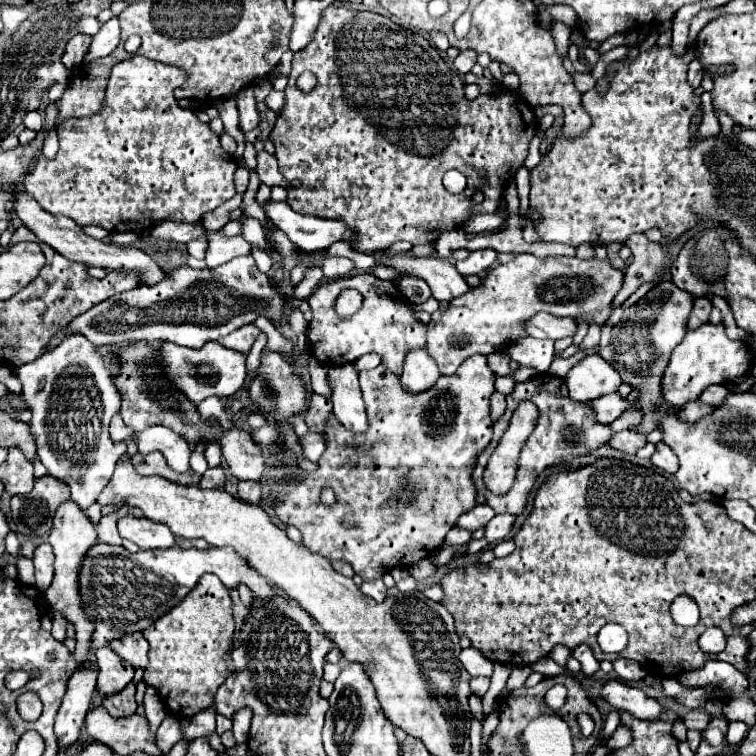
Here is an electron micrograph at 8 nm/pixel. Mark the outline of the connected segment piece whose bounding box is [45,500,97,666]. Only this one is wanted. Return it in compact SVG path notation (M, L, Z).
M73 500L59 506L53 530L49 534L49 544L53 546L53 552L55 552L55 578L53 578L53 584L45 590L45 598L47 598L49 606L53 610L59 610L75 628L77 648L75 648L73 656L75 656L77 664L79 666L95 664L95 654L91 654L91 636L95 632L95 624L87 618L87 614L83 610L81 592L79 592L79 588L81 588L79 586L79 570L81 570L83 558L87 556L89 548L97 544L97 532L95 532L95 526L85 516L85 512Z

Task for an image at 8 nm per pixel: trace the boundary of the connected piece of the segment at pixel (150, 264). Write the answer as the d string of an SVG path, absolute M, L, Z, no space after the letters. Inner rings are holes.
M19 190L17 194L17 202L19 206L15 206L15 212L19 216L19 220L39 238L39 242L49 244L53 250L57 250L59 254L67 256L69 260L81 262L85 266L99 266L99 268L139 268L139 272L147 272L147 284L155 284L161 280L163 270L153 262L153 258L149 254L145 254L143 250L131 248L131 246L117 246L117 244L105 244L101 240L95 240L91 236L87 236L81 226L77 226L73 220L69 220L67 216L53 216L49 212L45 212L33 196L29 196L25 190Z

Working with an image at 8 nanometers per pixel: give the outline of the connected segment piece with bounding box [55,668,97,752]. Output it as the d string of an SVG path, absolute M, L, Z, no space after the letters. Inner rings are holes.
M77 668L77 672L73 672L67 684L67 694L55 718L55 738L59 744L59 752L73 746L79 740L85 714L91 708L95 680L97 668Z

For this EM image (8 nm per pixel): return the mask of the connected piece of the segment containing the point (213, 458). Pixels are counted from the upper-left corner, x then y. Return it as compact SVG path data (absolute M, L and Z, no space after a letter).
M211 442L211 444L207 446L207 450L205 450L205 456L207 456L207 464L209 464L209 468L223 466L223 458L221 458L221 448L219 448L219 444Z

